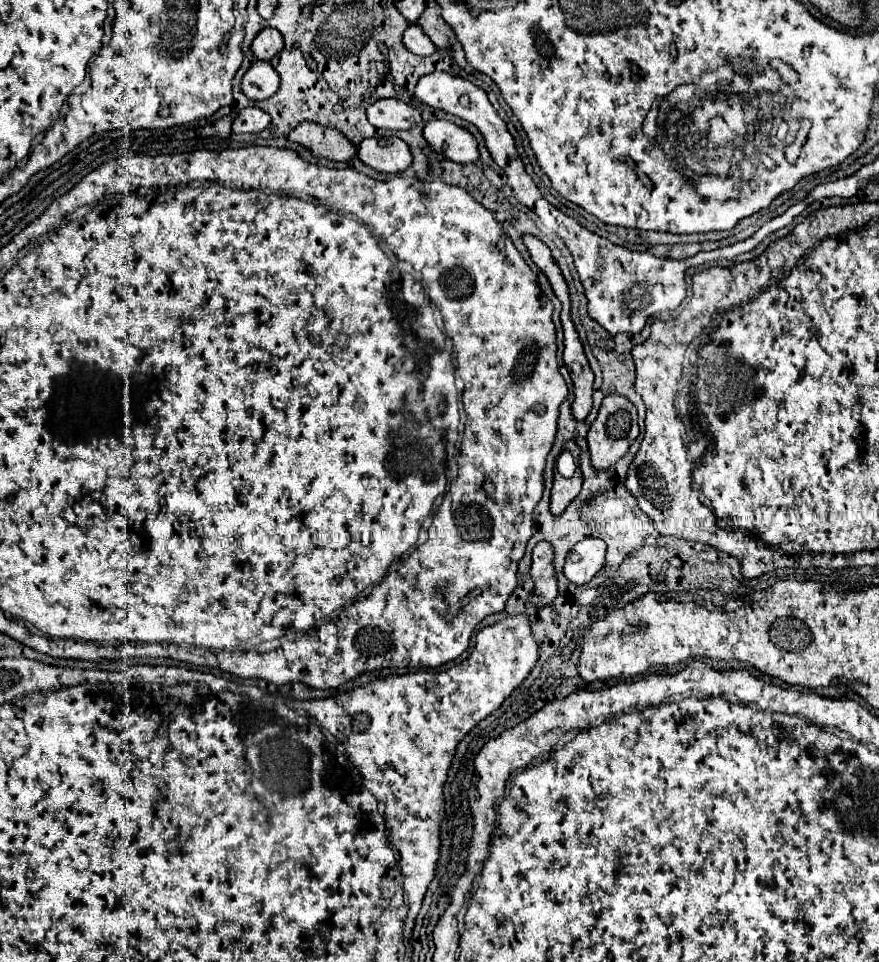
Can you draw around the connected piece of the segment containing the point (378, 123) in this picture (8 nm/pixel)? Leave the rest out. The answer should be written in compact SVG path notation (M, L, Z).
M378 99L366 109L368 121L374 127L382 129L412 129L422 121L420 111L408 103L402 103L398 99Z

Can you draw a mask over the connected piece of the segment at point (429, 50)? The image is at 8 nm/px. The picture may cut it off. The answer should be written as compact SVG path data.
M410 25L404 31L404 45L414 53L414 55L432 55L436 51L434 43L430 41L430 37L418 27L418 25Z

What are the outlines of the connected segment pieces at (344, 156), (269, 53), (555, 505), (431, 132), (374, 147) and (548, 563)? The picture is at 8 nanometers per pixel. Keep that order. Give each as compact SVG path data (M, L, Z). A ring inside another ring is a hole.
M300 123L290 131L288 139L304 145L314 157L330 161L350 161L356 155L356 147L338 129L322 127L318 123Z
M262 29L258 33L258 37L252 41L252 53L256 59L260 61L270 61L280 49L282 49L284 41L282 41L282 35L280 31L276 29Z
M576 469L572 479L564 479L562 475L554 475L552 485L552 497L550 497L550 511L552 515L562 515L562 511L568 507L568 503L580 493L582 487L582 473Z
M428 121L424 127L424 139L434 147L434 151L456 163L476 163L480 159L476 139L452 121Z
M370 137L358 147L358 159L382 173L402 173L412 165L408 145L398 137Z
M538 543L534 547L530 577L534 581L534 593L528 599L530 605L536 609L550 605L558 593L558 587L552 567L552 547L548 543Z

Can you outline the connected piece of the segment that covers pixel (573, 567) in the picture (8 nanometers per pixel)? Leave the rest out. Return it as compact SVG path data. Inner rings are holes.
M584 539L572 547L564 563L564 575L574 585L590 583L604 565L606 543L600 539Z

